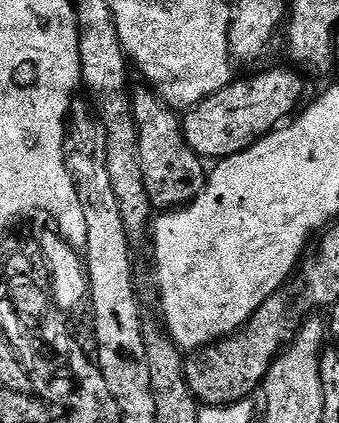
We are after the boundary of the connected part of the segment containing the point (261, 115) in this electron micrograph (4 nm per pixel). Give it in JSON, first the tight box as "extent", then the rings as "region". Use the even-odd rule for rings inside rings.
{"extent":[182,66,304,160],"region":[[[276,66],[253,79],[233,80],[226,88],[193,106],[182,118],[186,144],[201,159],[219,160],[240,154],[246,147],[252,146],[257,137],[264,137],[277,129],[296,112],[294,110],[304,92],[300,72],[288,66]]]}

